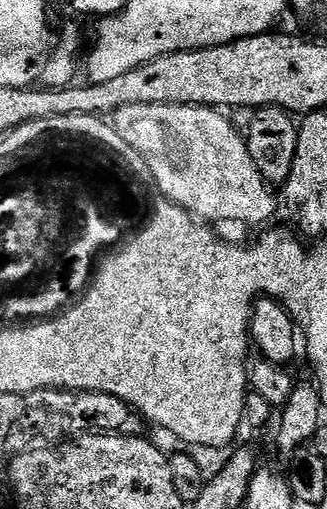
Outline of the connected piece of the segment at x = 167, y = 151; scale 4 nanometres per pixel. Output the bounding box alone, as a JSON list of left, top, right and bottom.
[113,103,275,226]

